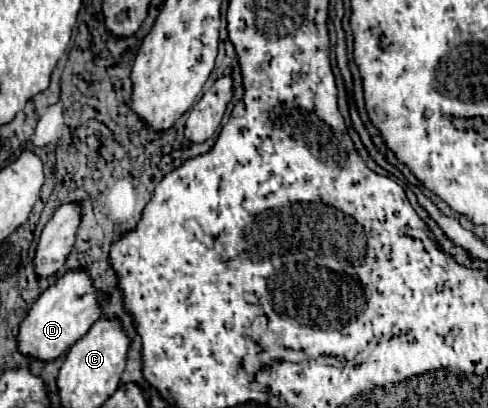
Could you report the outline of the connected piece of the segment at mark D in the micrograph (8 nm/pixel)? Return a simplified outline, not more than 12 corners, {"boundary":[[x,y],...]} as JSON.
{"boundary":[[68,271],[28,311],[18,351],[58,359],[100,319],[86,271]]}

